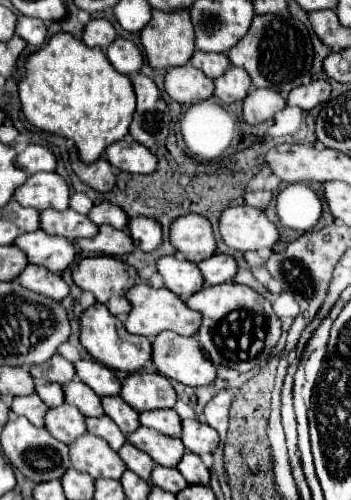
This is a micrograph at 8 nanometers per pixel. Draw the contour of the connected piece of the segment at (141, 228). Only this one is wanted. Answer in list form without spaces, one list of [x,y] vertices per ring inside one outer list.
[[[131,217],[129,219],[129,235],[133,239],[133,243],[141,249],[141,251],[153,251],[159,247],[163,233],[159,223],[155,223],[155,219],[147,219],[147,217]]]

